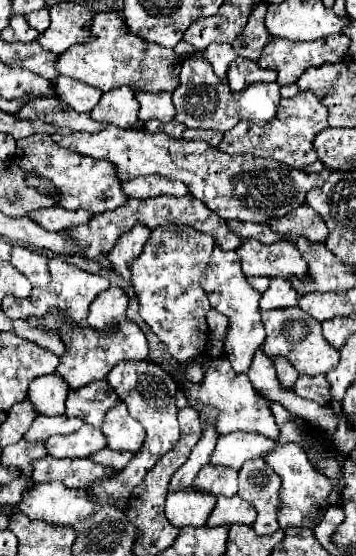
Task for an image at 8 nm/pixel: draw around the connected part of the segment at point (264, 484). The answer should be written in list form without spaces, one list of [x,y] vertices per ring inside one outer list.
[[[252,458],[240,468],[240,490],[238,496],[250,502],[258,516],[252,524],[254,532],[258,536],[268,536],[274,534],[278,526],[278,490],[280,490],[280,478],[266,466],[262,458]]]

